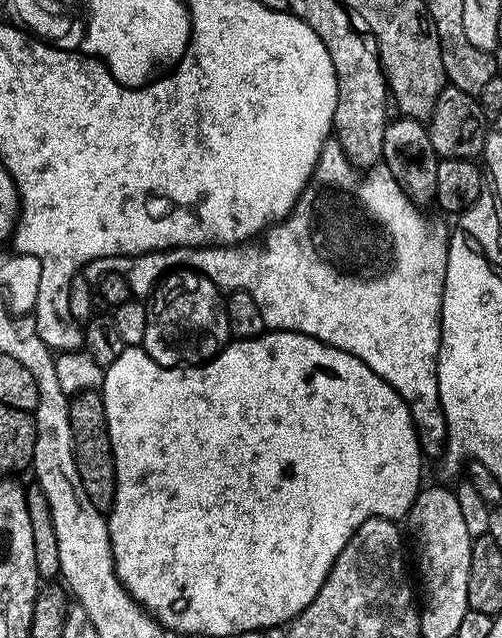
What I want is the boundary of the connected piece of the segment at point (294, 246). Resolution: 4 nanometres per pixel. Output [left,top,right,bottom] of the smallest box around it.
[82,142,448,457]

